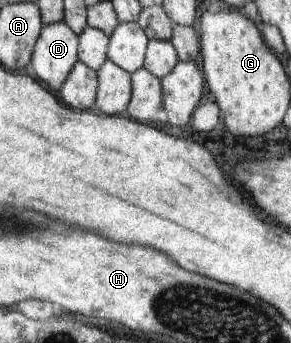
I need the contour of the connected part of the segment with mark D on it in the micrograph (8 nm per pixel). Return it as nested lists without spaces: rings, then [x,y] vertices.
[[[66,22],[44,25],[42,34],[35,46],[35,51],[32,57],[32,68],[34,74],[46,82],[48,86],[54,90],[61,90],[71,74],[72,69],[79,60],[79,33],[74,32],[70,25]]]

